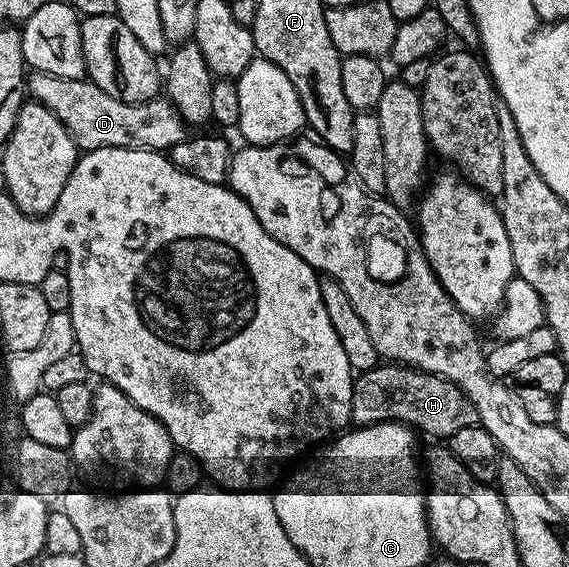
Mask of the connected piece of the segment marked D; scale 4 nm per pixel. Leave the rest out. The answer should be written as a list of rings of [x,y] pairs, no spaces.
[[[36,71],[28,74],[27,93],[32,100],[50,109],[60,119],[81,151],[99,147],[168,151],[187,136],[185,121],[168,99],[132,105],[107,95],[107,91],[103,91],[94,81],[63,79]]]

